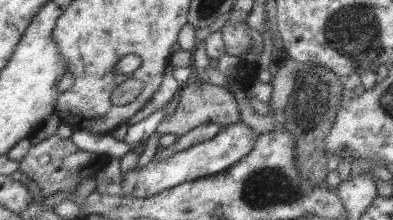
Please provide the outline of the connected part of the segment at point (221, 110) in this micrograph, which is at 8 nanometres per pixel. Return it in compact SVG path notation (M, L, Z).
M192 73L187 81L180 85L180 96L175 100L176 107L173 113L162 120L156 126L158 134L175 134L177 137L186 134L192 128L200 126L201 124L217 124L221 128L226 128L234 122L240 121L240 114L238 113L238 104L234 96L220 86L211 85L211 81L200 83L200 78L197 73Z

